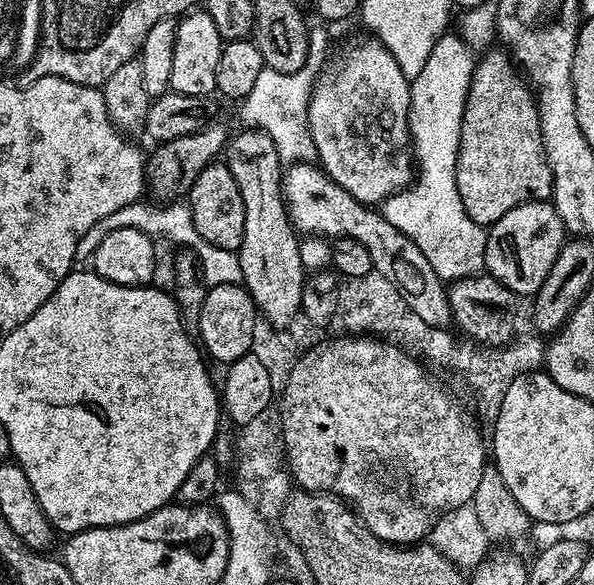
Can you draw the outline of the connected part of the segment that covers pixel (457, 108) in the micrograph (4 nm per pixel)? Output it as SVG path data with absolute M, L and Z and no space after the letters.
M447 32L440 40L436 40L436 48L432 48L420 76L410 79L410 137L416 151L416 181L402 193L393 194L380 206L380 212L388 224L400 228L400 232L404 232L404 236L408 236L408 240L412 240L416 248L428 256L428 264L436 268L436 276L440 276L446 284L477 275L486 264L487 231L476 225L468 212L464 212L464 204L456 188L460 128L475 65L475 51L457 33Z

